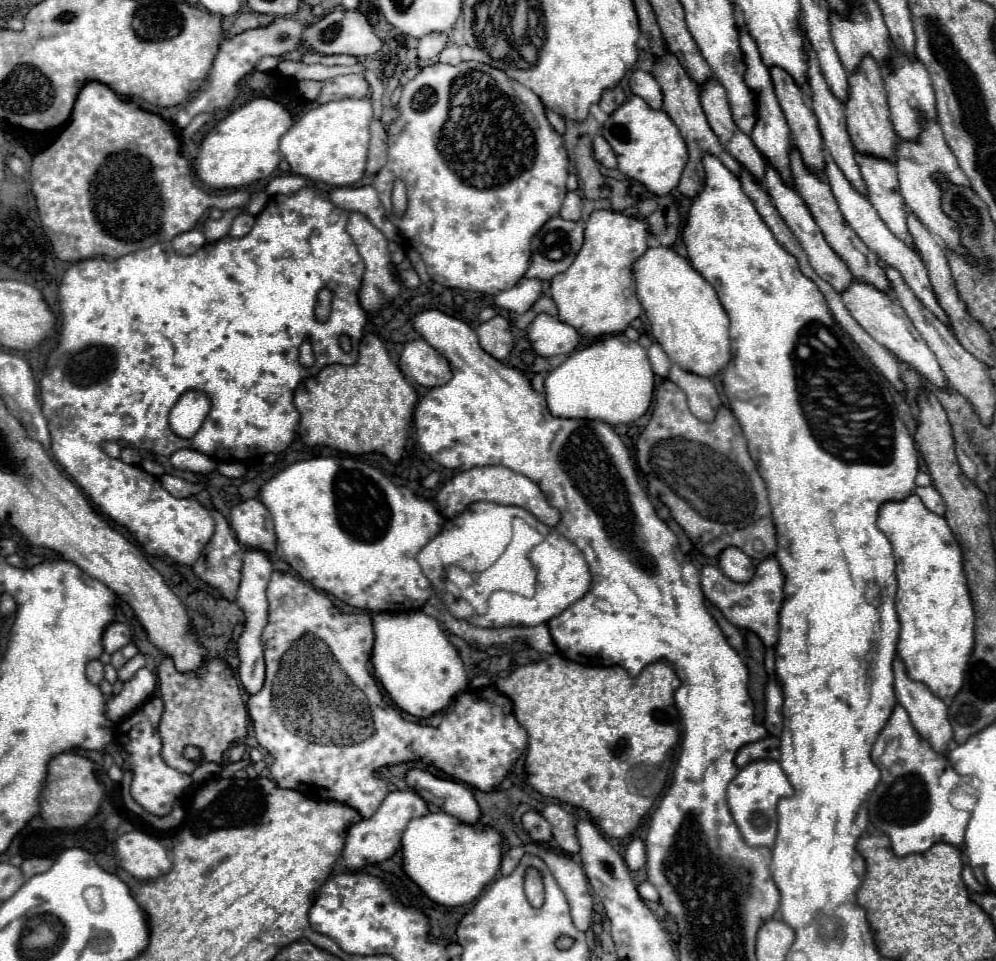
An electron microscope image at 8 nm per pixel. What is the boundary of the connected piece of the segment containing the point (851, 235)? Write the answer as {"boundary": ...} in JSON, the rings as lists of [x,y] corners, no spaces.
{"boundary":[[[792,150],[792,154],[790,154],[790,164],[792,164],[792,178],[794,178],[794,184],[796,184],[794,190],[796,190],[796,192],[802,196],[802,200],[806,202],[810,214],[814,216],[818,228],[822,230],[822,234],[824,234],[826,242],[832,246],[832,250],[848,264],[848,268],[850,268],[850,272],[854,274],[856,280],[866,282],[866,284],[872,284],[872,286],[874,286],[876,290],[880,290],[880,292],[892,294],[892,284],[890,284],[890,280],[888,280],[888,276],[886,276],[886,270],[880,266],[878,256],[876,256],[872,250],[868,250],[868,246],[858,238],[858,234],[856,234],[852,228],[848,228],[846,220],[842,218],[842,214],[840,214],[840,210],[838,210],[836,198],[834,198],[828,182],[822,180],[820,176],[816,176],[816,174],[812,174],[812,172],[804,166],[798,150]]]}

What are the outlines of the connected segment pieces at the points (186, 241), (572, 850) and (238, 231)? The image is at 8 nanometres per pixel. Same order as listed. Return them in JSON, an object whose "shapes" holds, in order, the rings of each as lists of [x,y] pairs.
{"shapes":[[[[188,230],[184,234],[178,234],[172,240],[172,246],[178,254],[194,254],[196,250],[200,250],[200,246],[206,244],[206,238],[200,230]]],[[[548,804],[542,810],[542,816],[552,824],[552,834],[560,850],[568,854],[576,854],[580,850],[580,844],[576,838],[576,818],[560,804]]],[[[240,214],[240,216],[236,216],[234,222],[232,222],[232,228],[230,228],[228,236],[242,238],[244,234],[248,234],[248,230],[252,230],[252,222],[254,222],[252,214]]]]}

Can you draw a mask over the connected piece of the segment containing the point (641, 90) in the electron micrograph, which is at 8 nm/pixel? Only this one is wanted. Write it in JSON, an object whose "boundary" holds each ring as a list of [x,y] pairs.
{"boundary":[[[634,70],[634,74],[630,76],[630,88],[636,96],[644,98],[652,108],[660,110],[663,105],[663,95],[656,78],[650,72],[644,70]]]}

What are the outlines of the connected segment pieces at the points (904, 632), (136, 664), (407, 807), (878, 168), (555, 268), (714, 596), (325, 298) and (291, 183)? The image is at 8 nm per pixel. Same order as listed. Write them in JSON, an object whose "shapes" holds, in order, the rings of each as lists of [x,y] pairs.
{"shapes":[[[[910,494],[904,500],[884,502],[878,512],[878,528],[890,540],[896,558],[896,612],[900,620],[898,656],[904,660],[912,680],[926,684],[940,698],[952,698],[964,682],[964,670],[974,646],[974,608],[962,570],[960,544],[950,532],[946,520],[930,512],[916,494]]],[[[138,652],[134,658],[130,658],[120,670],[118,670],[118,678],[122,682],[126,682],[128,678],[132,678],[132,674],[136,674],[136,670],[140,670],[144,666],[144,656]]],[[[412,790],[390,792],[372,818],[366,818],[366,820],[354,824],[346,832],[346,852],[342,854],[346,866],[352,870],[358,870],[368,864],[379,864],[392,858],[394,852],[400,848],[400,840],[402,840],[406,824],[412,818],[420,818],[424,814],[428,814],[428,804],[416,792],[412,792]]],[[[856,152],[856,160],[858,160],[858,166],[860,166],[862,178],[868,186],[870,204],[876,208],[878,216],[892,230],[892,234],[896,234],[906,246],[916,250],[914,238],[912,238],[912,234],[908,232],[908,226],[906,226],[908,208],[906,208],[902,194],[898,194],[896,166],[888,160],[878,160],[878,158],[872,158],[872,156],[858,154],[858,152]]],[[[560,216],[548,220],[532,238],[532,260],[526,278],[550,280],[564,272],[582,248],[582,222],[568,222]]],[[[774,556],[762,560],[750,582],[734,582],[726,578],[718,566],[702,568],[702,592],[708,602],[712,602],[734,626],[748,628],[760,636],[766,648],[778,642],[778,612],[784,600],[784,574]]],[[[328,290],[320,292],[318,308],[316,308],[316,318],[321,322],[326,321],[328,314],[330,314],[330,298],[332,298],[332,294],[328,294]]],[[[288,174],[288,176],[278,176],[274,178],[268,186],[266,186],[266,194],[274,196],[274,194],[294,194],[296,190],[300,190],[302,186],[312,186],[312,182],[308,182],[302,176],[296,174]]]]}

